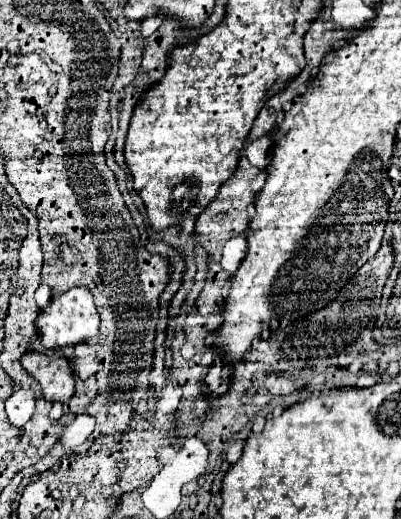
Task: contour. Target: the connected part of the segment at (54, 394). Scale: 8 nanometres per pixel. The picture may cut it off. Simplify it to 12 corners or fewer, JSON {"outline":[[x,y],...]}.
{"outline":[[24,353],[22,367],[40,383],[46,401],[74,395],[70,361]]}

